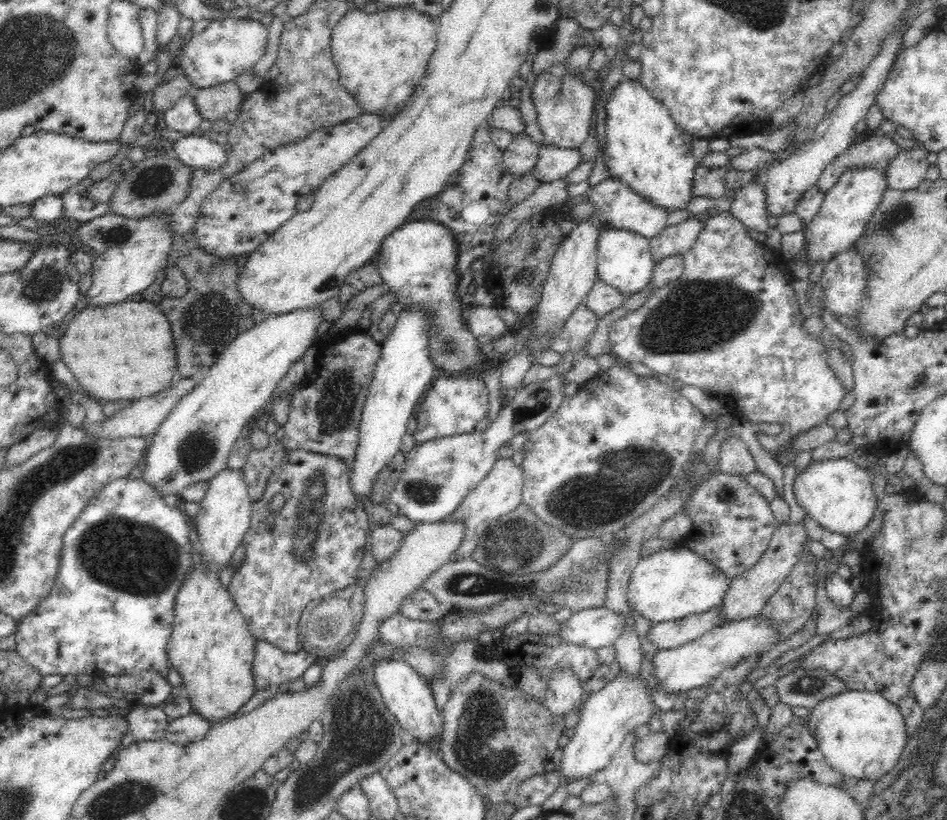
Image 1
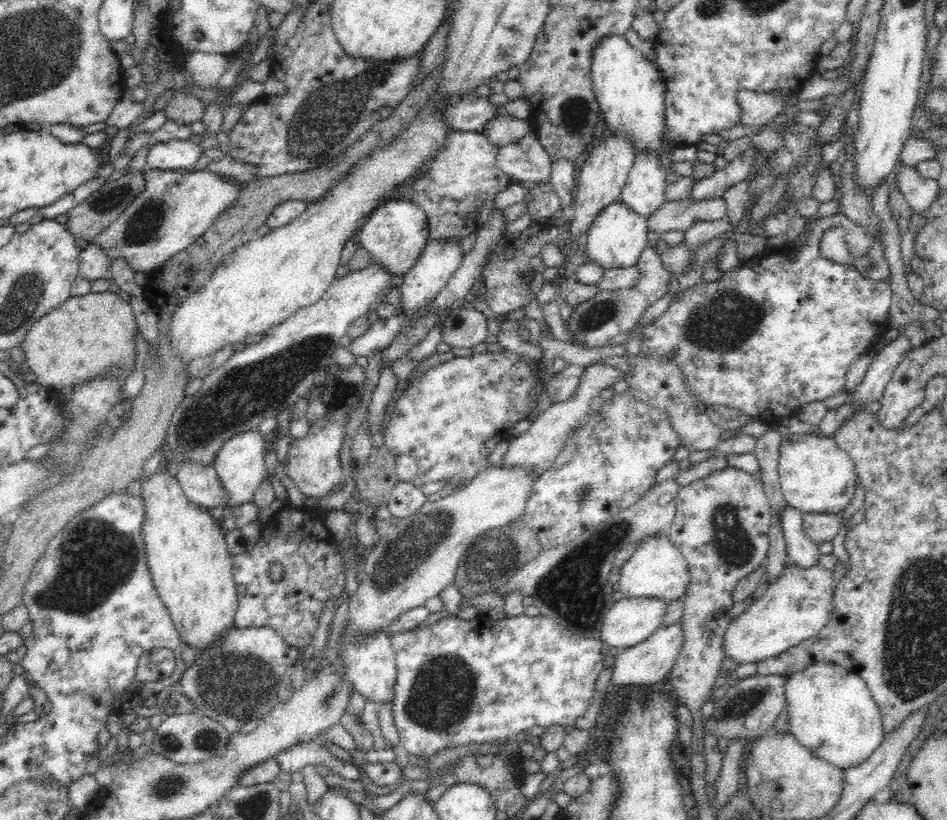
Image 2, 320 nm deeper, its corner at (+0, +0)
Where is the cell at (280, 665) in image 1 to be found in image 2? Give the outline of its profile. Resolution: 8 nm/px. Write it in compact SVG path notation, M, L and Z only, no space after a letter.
M232 624L225 634L206 649L198 651L192 666L186 668L178 683L184 694L192 703L193 711L199 715L206 715L220 722L228 732L229 737L240 733L244 724L257 723L278 704L277 692L283 677L289 667L299 660L298 649L284 641L280 632L272 627L240 628Z

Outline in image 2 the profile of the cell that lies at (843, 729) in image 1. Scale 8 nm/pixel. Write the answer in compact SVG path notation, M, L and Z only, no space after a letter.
M820 662L788 674L784 701L789 733L836 768L859 765L884 740L882 716L865 680L839 664Z

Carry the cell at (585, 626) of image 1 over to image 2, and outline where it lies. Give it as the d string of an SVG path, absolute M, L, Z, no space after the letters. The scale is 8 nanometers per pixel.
M624 597L615 602L602 624L602 641L616 649L628 649L646 641L663 626L668 603L653 597Z

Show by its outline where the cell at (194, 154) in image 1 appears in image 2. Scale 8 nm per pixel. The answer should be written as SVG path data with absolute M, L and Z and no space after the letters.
M196 139L154 143L149 148L146 167L159 170L188 170L202 154L204 149Z

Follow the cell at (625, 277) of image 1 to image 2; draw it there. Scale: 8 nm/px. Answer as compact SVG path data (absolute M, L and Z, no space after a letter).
M618 200L604 206L604 210L600 210L588 226L586 253L605 269L632 267L639 262L644 248L648 247L649 235L646 218Z

